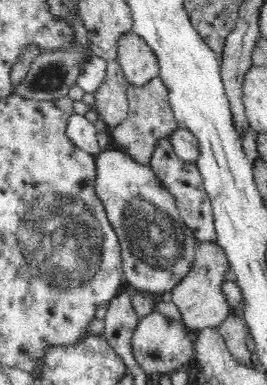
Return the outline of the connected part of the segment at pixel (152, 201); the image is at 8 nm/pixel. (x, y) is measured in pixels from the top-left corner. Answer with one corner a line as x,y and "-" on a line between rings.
110,147
96,155
97,178
95,191
105,206
121,244
121,265
126,285
133,286
150,296
164,296
178,286
192,268
197,242
193,233
183,223
175,198
163,187
151,167
136,164
122,151

